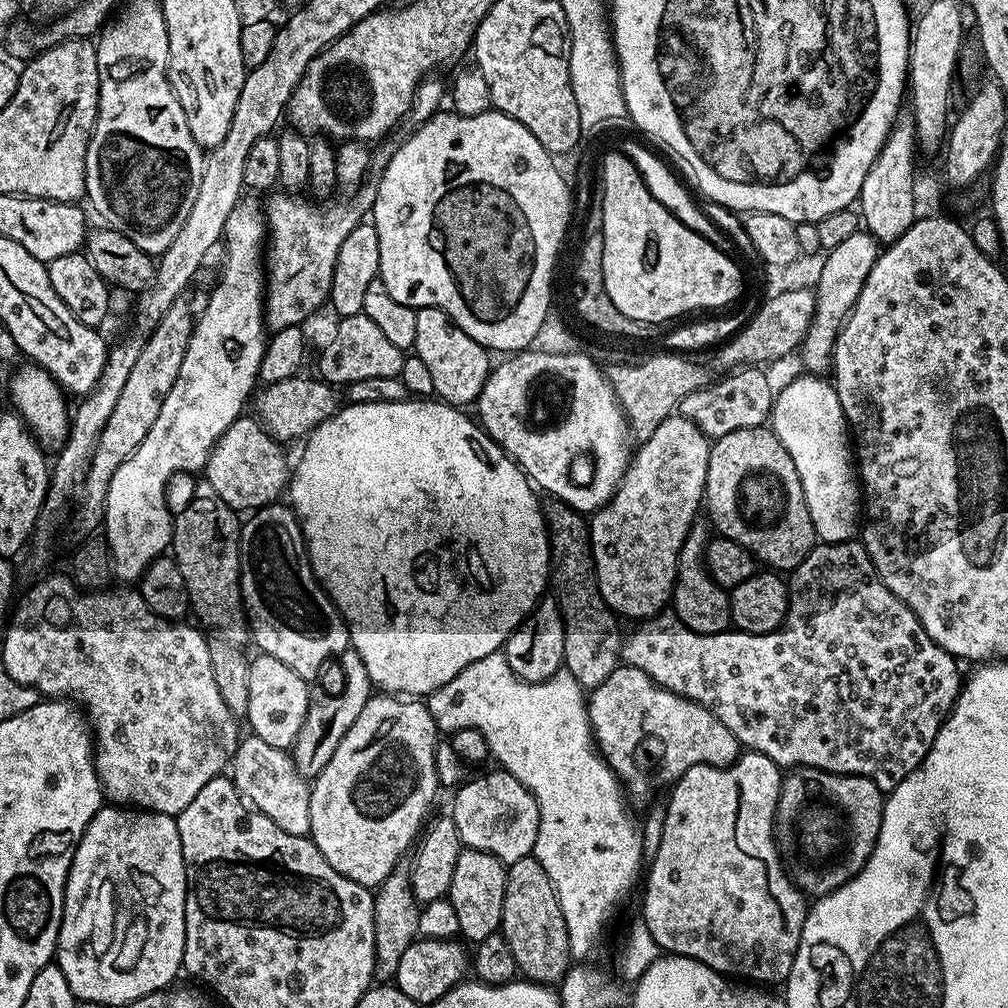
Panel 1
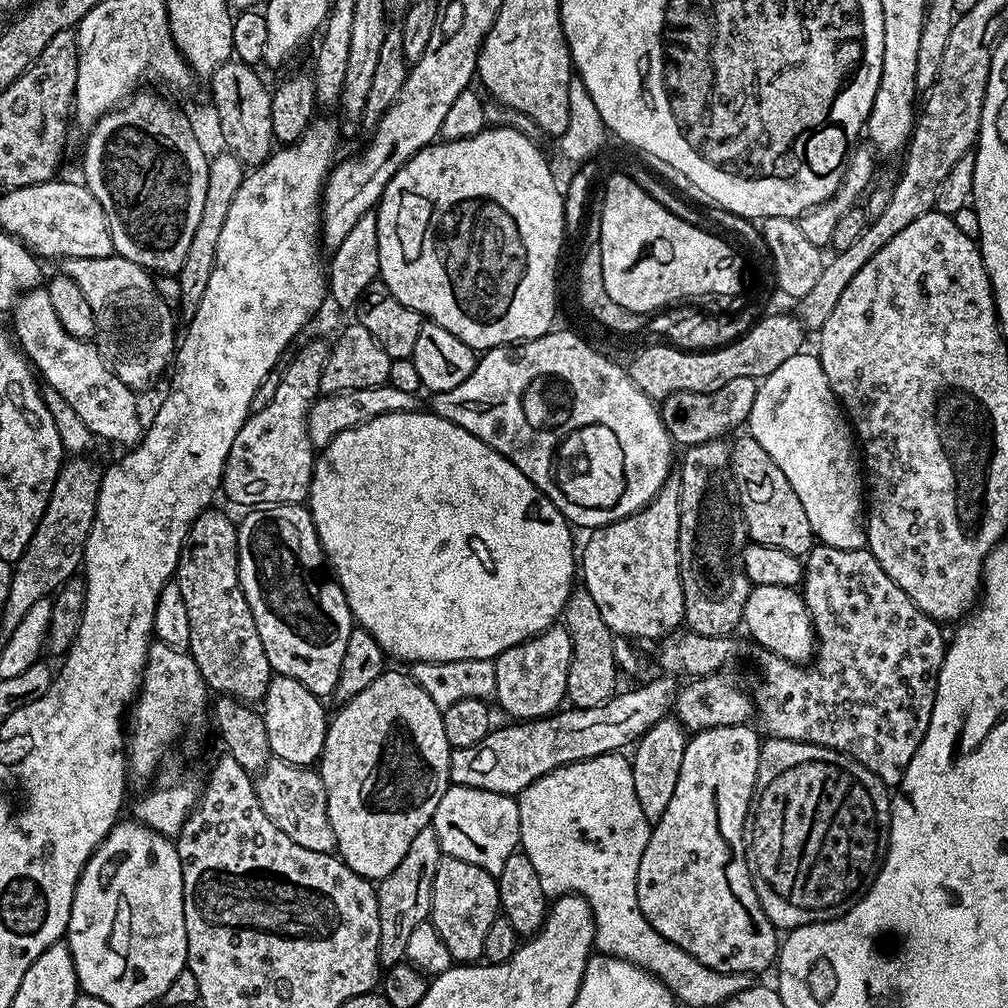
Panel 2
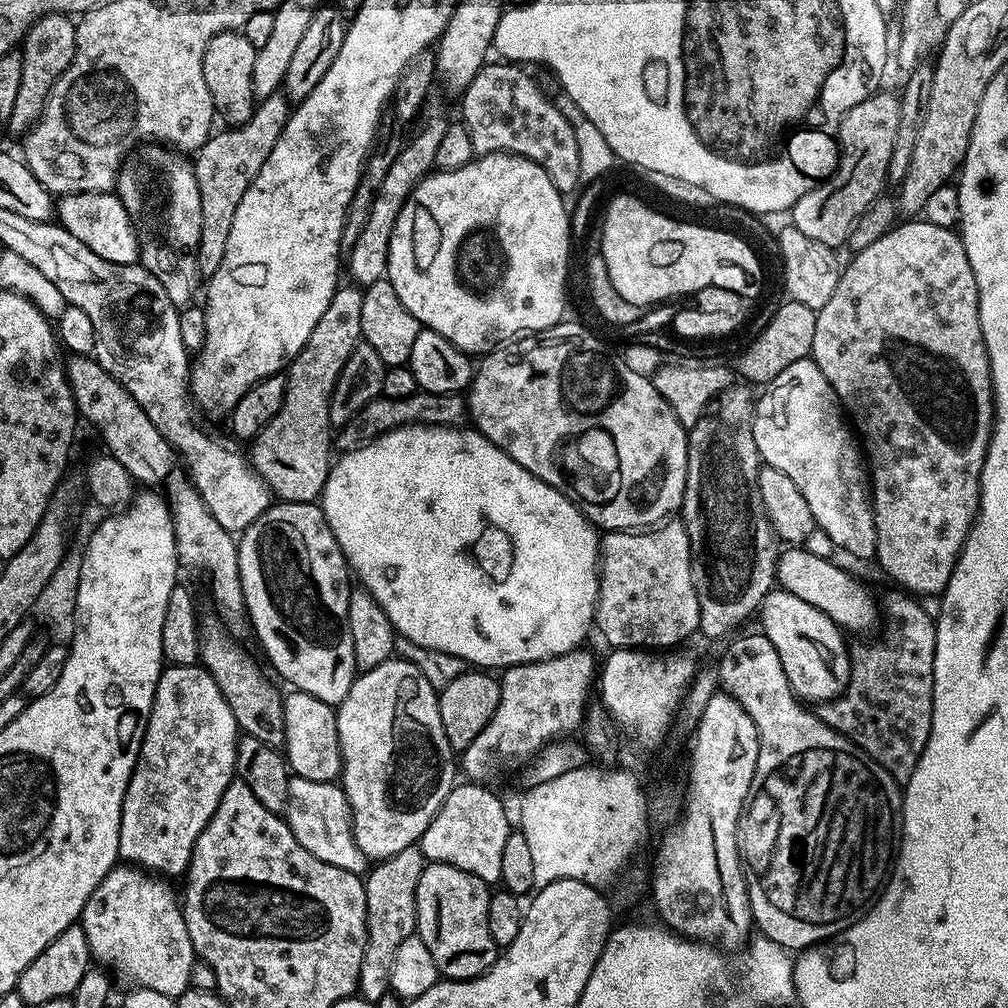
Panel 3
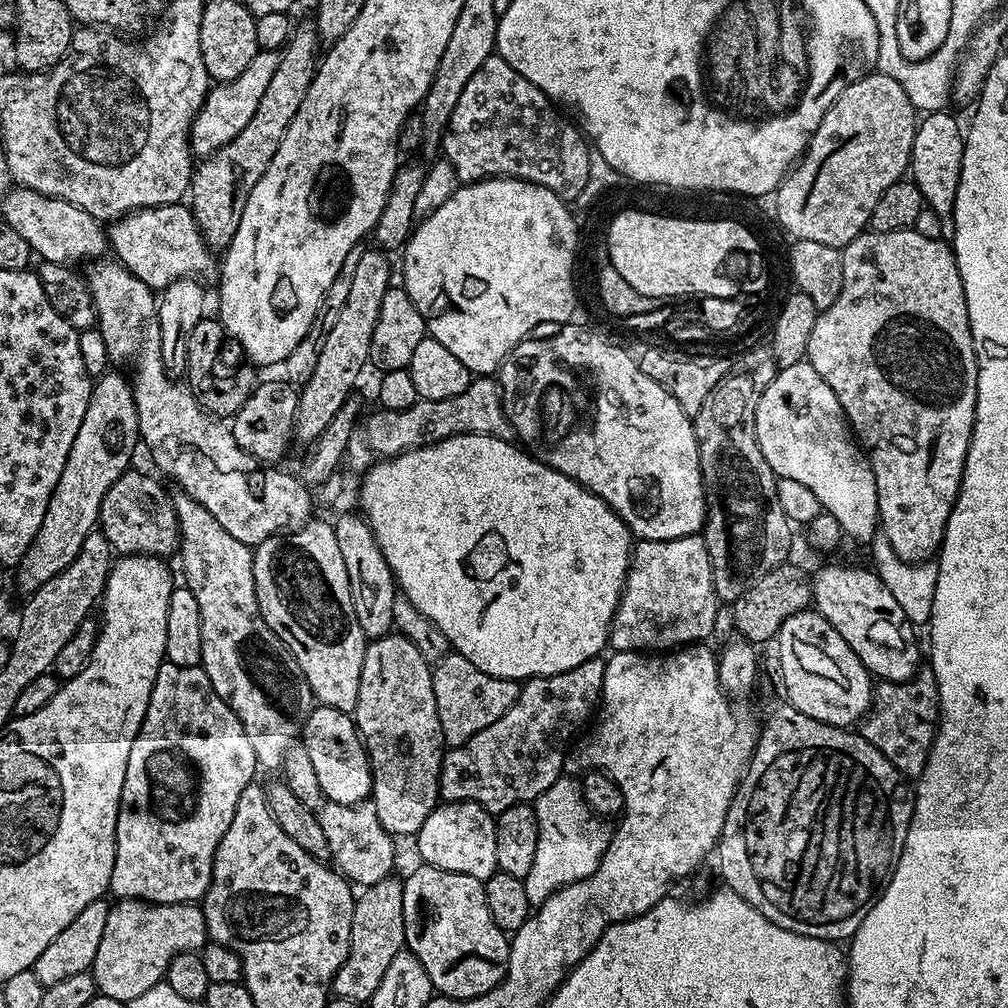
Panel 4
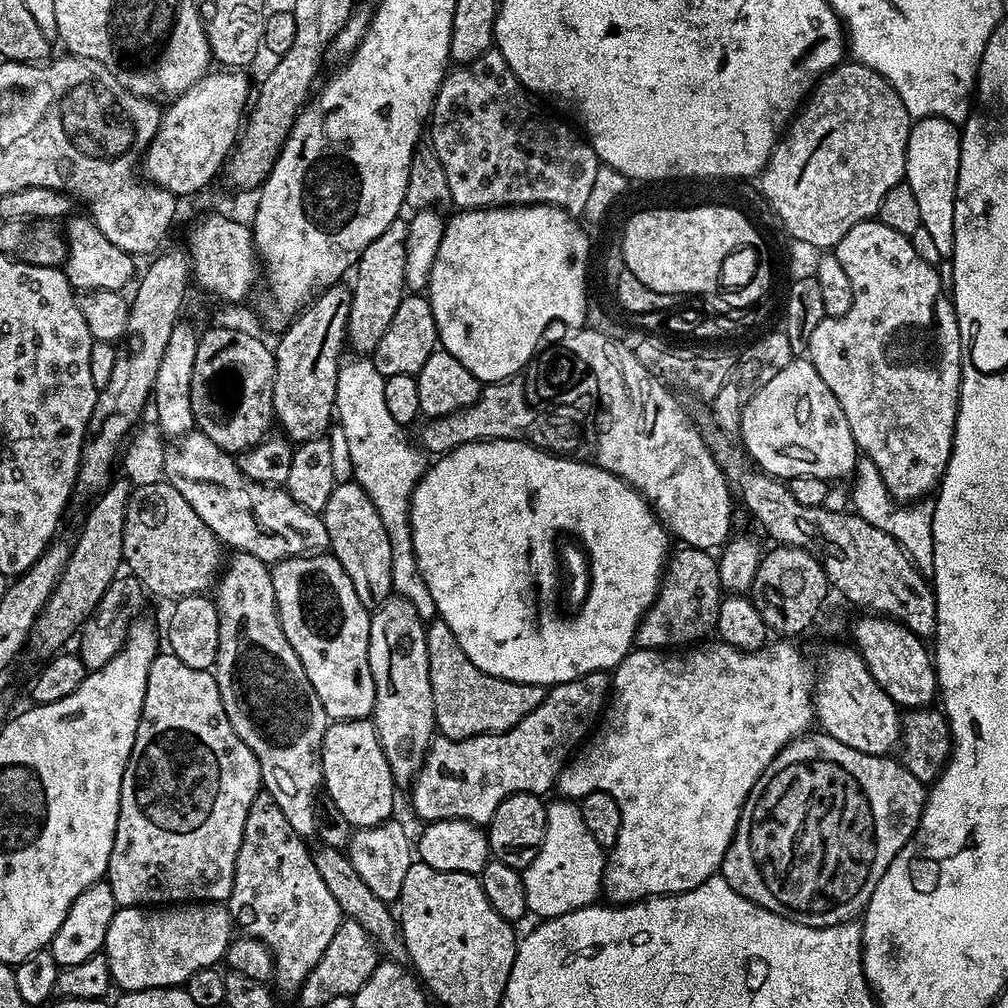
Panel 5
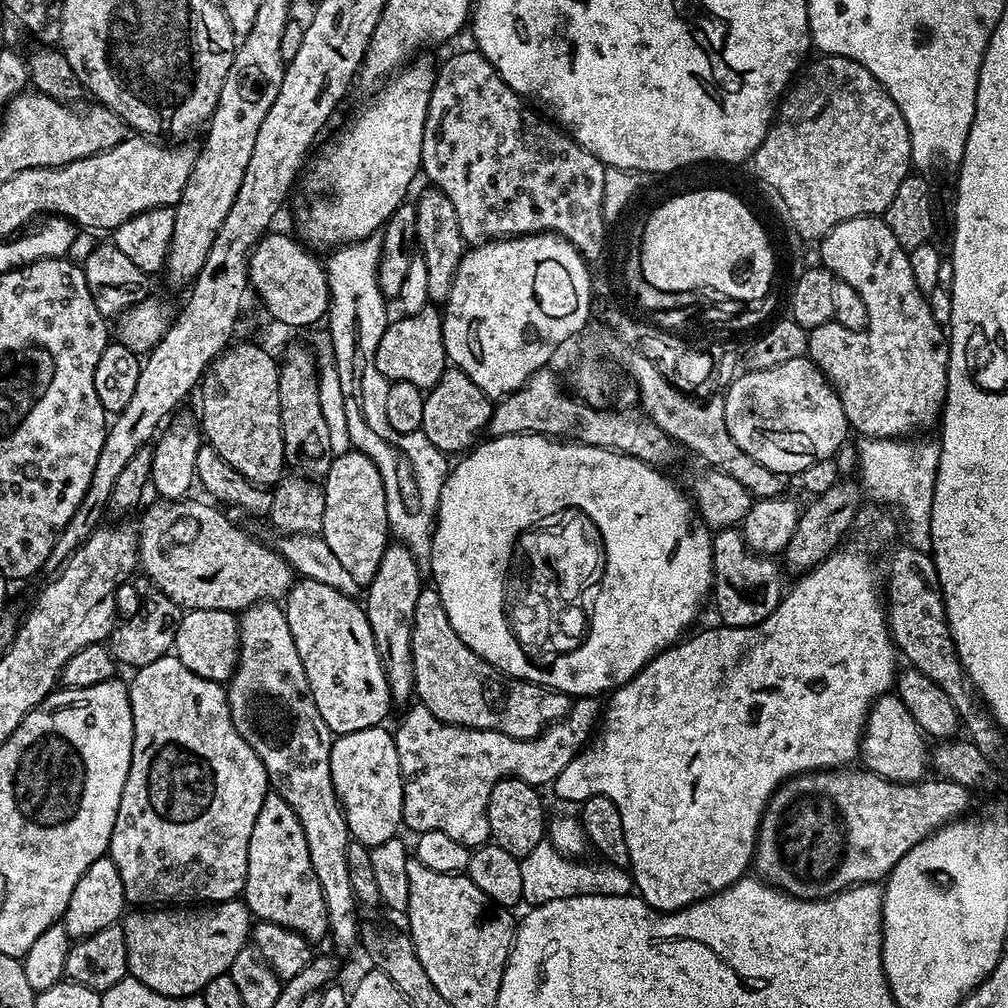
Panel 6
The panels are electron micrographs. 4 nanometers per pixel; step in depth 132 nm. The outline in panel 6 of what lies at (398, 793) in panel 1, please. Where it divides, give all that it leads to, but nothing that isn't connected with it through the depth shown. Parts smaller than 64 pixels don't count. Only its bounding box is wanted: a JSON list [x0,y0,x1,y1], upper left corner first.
[366,542,422,705]

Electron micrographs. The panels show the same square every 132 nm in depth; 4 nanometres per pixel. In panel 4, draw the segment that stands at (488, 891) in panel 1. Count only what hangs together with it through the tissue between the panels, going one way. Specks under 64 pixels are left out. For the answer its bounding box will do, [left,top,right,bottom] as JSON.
[403,863,509,1000]

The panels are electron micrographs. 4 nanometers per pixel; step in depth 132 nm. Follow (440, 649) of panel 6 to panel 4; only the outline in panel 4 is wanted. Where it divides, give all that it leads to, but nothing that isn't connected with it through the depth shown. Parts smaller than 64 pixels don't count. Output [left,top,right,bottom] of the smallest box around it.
[432,650,520,748]

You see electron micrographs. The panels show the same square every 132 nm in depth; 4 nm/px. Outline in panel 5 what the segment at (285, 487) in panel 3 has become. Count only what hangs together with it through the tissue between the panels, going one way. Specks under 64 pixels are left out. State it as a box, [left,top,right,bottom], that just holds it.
[347,218,407,354]

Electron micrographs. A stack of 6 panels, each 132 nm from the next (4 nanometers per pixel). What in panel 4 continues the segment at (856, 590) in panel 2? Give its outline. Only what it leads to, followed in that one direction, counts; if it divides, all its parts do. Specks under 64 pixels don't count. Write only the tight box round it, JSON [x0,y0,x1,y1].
[858,666,940,778]

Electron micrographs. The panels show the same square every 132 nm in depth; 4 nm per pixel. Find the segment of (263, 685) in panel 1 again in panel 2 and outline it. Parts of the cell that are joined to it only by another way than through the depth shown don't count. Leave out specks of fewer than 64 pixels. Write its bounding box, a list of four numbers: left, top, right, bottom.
[262,674,330,766]

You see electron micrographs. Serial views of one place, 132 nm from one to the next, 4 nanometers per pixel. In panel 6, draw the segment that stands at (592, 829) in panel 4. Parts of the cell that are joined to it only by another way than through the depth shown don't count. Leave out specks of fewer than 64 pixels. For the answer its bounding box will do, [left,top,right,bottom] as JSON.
[521,842,633,905]

